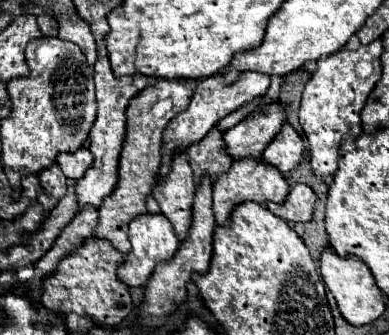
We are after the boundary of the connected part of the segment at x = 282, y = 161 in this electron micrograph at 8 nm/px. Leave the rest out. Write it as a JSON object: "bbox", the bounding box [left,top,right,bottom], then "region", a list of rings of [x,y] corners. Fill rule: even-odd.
{"bbox":[262,123,304,173],"region":[[[290,123],[282,125],[282,131],[270,141],[270,145],[262,153],[264,161],[278,167],[282,173],[296,169],[302,161],[302,155],[304,155],[304,139],[296,133],[296,129]]]}

